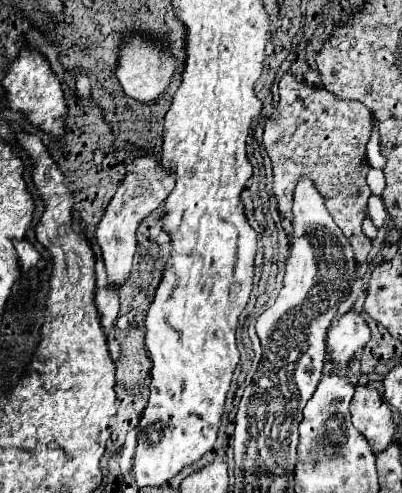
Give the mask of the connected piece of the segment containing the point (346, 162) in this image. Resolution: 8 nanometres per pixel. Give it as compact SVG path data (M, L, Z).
M285 74L279 82L279 106L265 122L263 144L273 164L273 194L279 200L281 216L291 220L293 192L301 178L309 178L317 192L325 198L325 206L335 224L351 240L357 264L365 264L373 240L361 230L371 196L367 186L367 142L373 132L373 114L355 100L339 100L327 90L317 90Z

